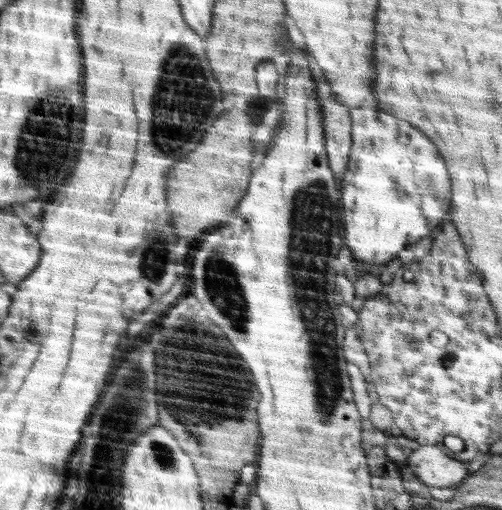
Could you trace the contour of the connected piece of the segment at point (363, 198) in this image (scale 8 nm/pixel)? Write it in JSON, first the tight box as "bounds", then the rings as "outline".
{"bounds":[342,107,450,270],"outline":[[[367,107],[366,109],[352,109],[353,117],[353,149],[350,153],[349,169],[345,175],[342,175],[342,205],[345,206],[345,233],[343,234],[346,245],[350,249],[352,256],[357,264],[372,268],[386,270],[386,263],[394,261],[398,252],[404,250],[406,246],[411,246],[423,237],[426,237],[430,231],[436,231],[434,227],[440,225],[444,215],[450,209],[450,175],[446,171],[446,163],[440,157],[436,145],[432,143],[429,137],[426,137],[420,129],[414,127],[412,123],[403,121],[401,118],[385,113],[378,107]]]}

